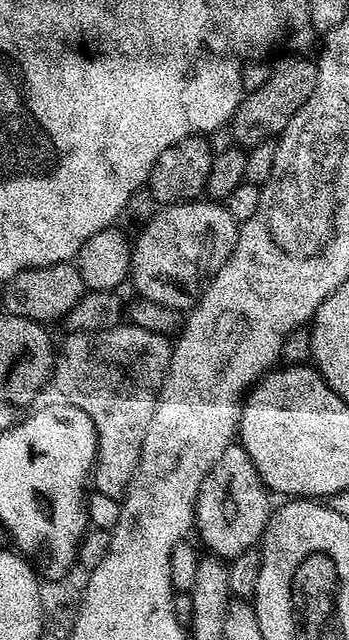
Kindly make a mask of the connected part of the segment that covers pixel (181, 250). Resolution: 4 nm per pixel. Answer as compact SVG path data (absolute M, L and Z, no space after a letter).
M214 199L162 205L132 241L129 280L132 285L134 281L137 296L179 311L193 309L202 298L202 291L232 255L239 228L225 204Z

